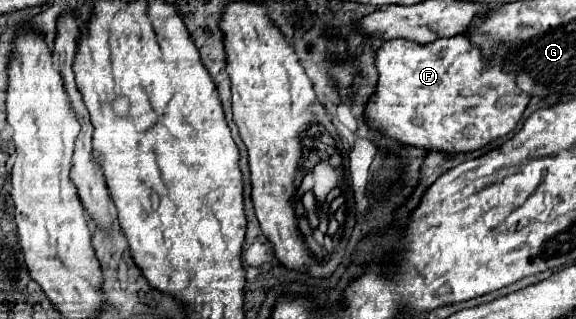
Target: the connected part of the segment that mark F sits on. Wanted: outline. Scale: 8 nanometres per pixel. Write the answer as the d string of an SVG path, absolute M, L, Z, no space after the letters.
M463 35L437 39L429 45L417 45L405 39L385 41L375 55L375 69L379 79L375 93L365 105L367 125L401 145L421 147L425 151L455 155L483 149L491 141L513 131L529 103L529 95L517 89L515 77L495 67L485 69L479 49L475 49Z

